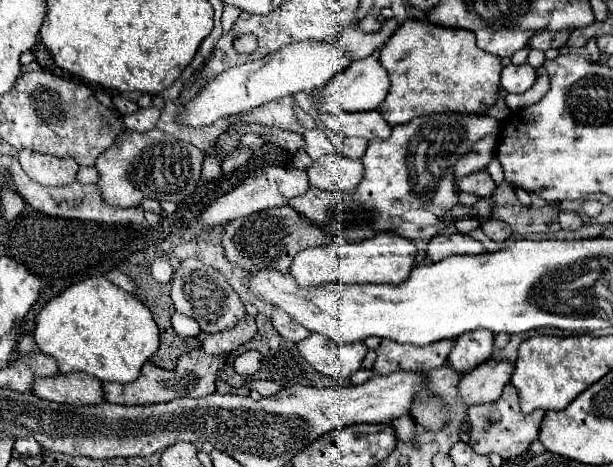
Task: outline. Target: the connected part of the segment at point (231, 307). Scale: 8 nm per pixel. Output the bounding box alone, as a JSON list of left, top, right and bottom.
[171,259,245,333]

